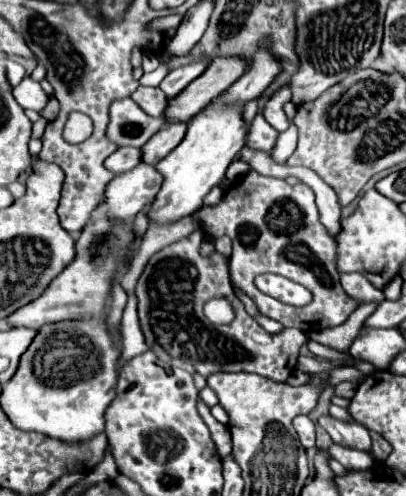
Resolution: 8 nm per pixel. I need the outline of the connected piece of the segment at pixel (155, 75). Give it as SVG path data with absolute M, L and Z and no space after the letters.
M162 60L160 66L158 66L154 72L144 74L144 76L140 78L140 84L142 84L142 86L158 86L158 84L164 80L164 76L166 76L168 72L170 72L170 68L168 68L168 64Z

